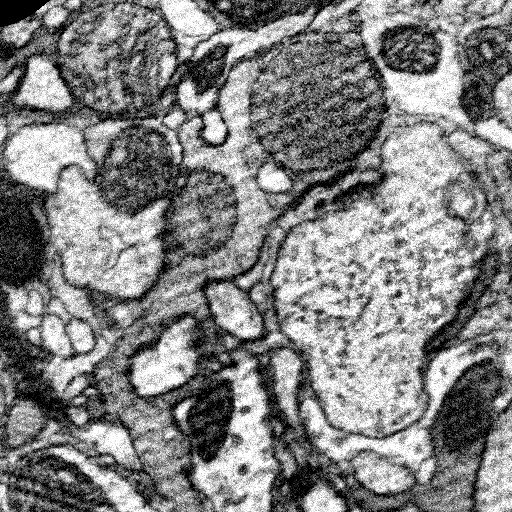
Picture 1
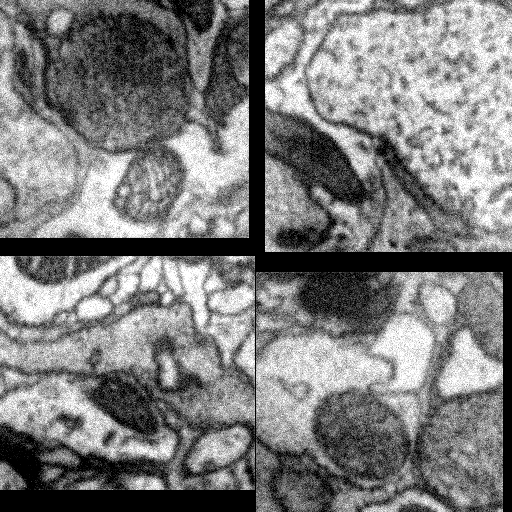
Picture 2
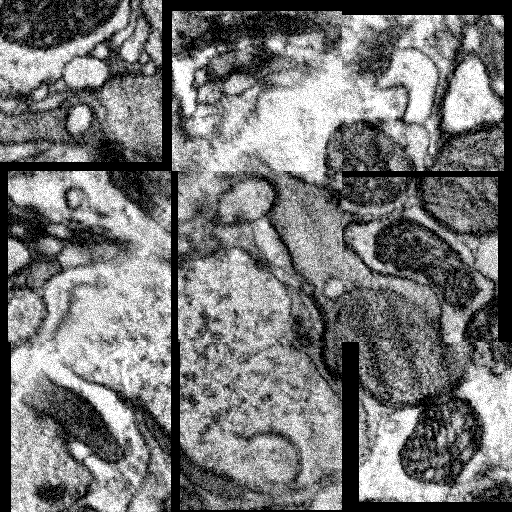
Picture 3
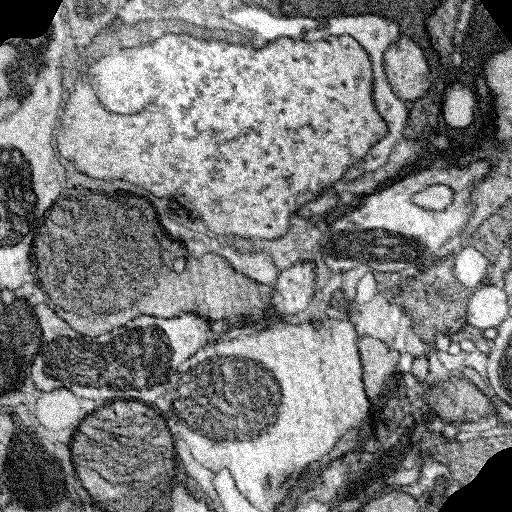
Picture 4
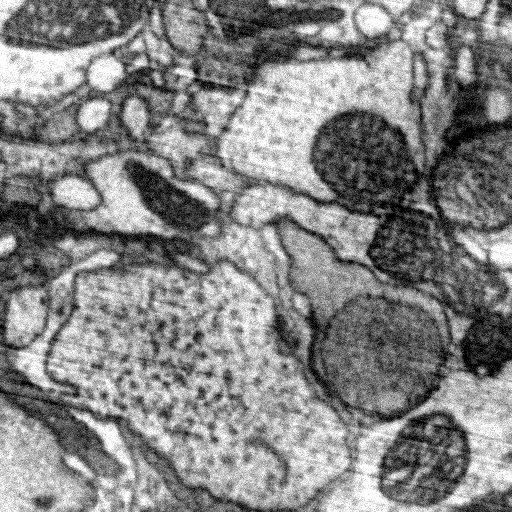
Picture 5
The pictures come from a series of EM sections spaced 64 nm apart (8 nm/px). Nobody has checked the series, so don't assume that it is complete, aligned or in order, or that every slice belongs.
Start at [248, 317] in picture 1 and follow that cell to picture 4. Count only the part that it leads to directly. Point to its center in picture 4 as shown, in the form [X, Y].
[294, 287]

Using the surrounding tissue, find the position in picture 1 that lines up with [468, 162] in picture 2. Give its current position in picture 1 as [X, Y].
[431, 257]

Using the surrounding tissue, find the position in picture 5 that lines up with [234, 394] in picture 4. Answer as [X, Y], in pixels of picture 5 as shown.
[358, 160]

